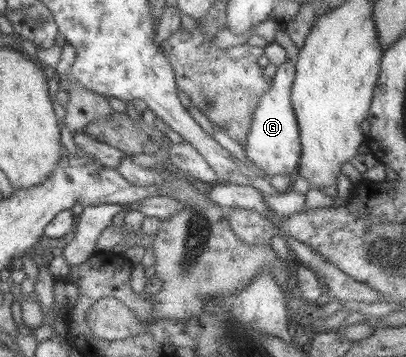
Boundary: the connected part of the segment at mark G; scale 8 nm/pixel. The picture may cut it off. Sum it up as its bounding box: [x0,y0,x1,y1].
[243,61,301,179]

